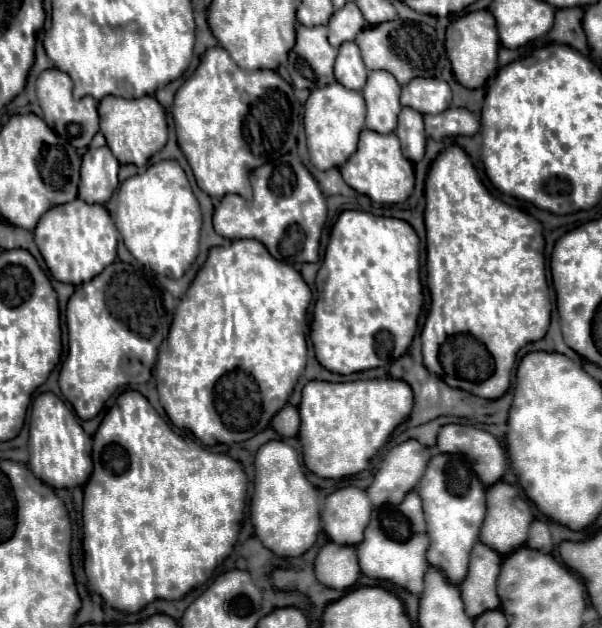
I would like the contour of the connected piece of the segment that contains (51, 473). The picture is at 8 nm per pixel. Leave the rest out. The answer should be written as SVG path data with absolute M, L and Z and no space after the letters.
M40 393L32 403L30 419L30 469L38 479L56 489L84 485L92 472L92 439L84 433L74 413L54 393Z

